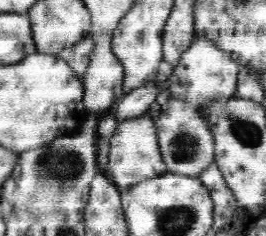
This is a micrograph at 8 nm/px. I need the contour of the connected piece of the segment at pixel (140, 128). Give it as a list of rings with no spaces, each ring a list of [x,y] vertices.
[[[148,113],[120,120],[114,129],[114,135],[108,143],[108,165],[106,169],[113,175],[116,186],[121,190],[131,187],[148,176],[156,176],[167,171],[163,162],[160,144],[157,140],[157,126]]]

